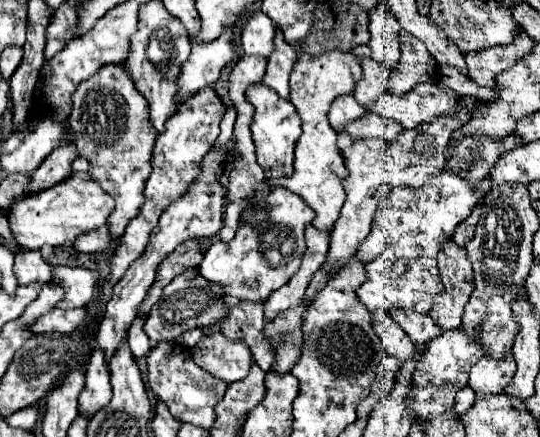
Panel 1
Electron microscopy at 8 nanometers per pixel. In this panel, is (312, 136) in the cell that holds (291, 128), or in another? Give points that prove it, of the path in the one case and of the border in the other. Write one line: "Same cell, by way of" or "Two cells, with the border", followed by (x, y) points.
Two cells, with the border (268, 178), (280, 179), (293, 176), (294, 150), (301, 136), (302, 127), (297, 110), (290, 100)

